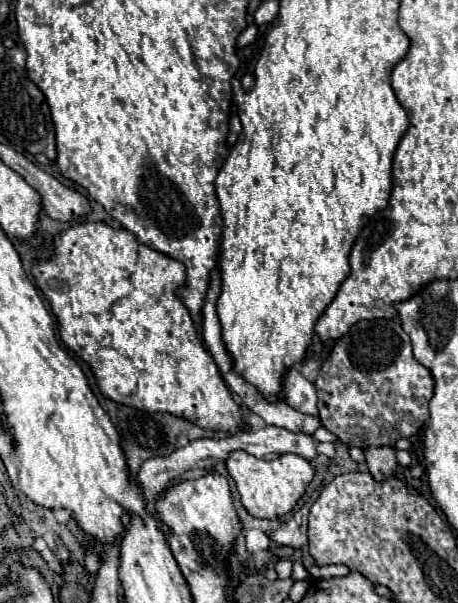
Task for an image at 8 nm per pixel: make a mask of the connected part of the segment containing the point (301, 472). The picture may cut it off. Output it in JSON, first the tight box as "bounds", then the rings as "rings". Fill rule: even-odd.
{"bounds":[226,450,314,518],"rings":[[[238,450],[228,454],[226,470],[236,482],[242,506],[254,518],[278,518],[290,512],[314,478],[312,464],[296,454],[284,454],[276,460],[260,460],[248,452]]]}

